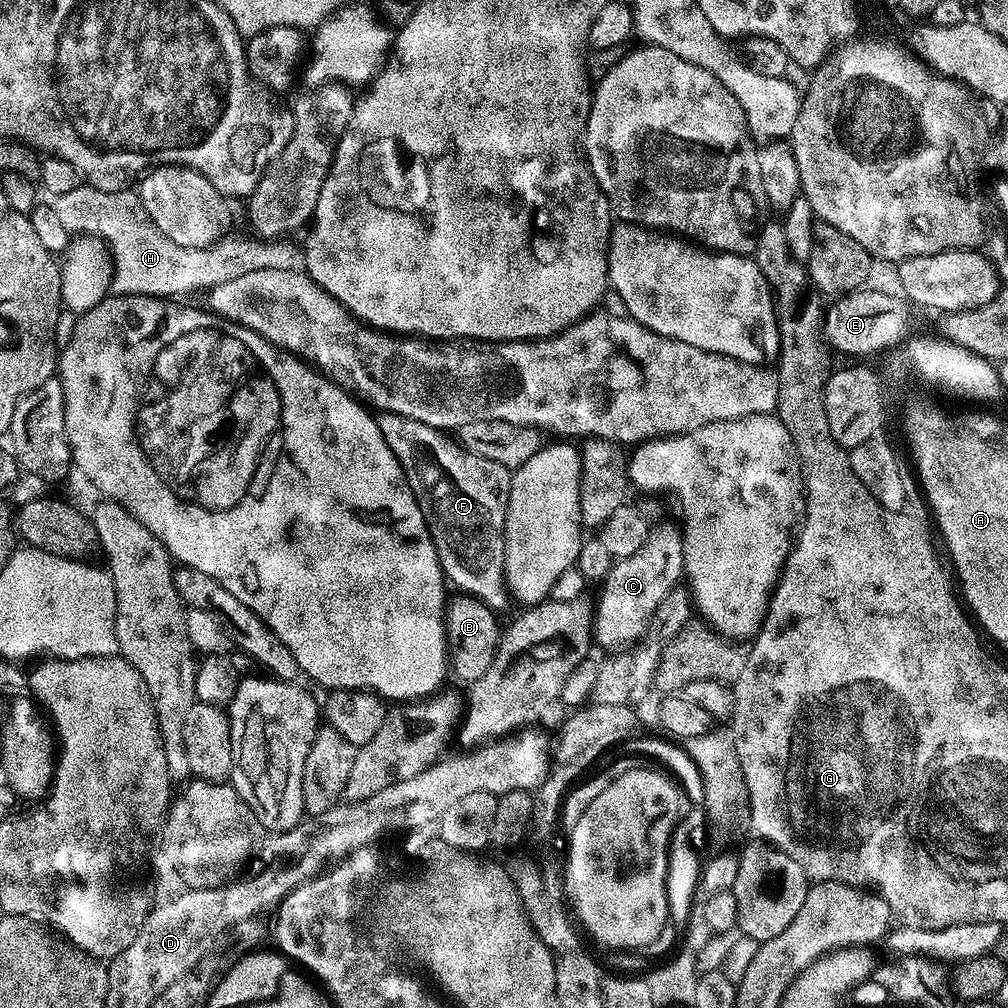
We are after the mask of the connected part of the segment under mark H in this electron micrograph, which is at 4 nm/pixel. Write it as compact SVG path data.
M79 186L71 190L70 193L62 194L55 197L54 207L58 214L62 226L66 226L66 230L70 234L85 234L88 236L99 236L108 246L108 251L112 253L112 292L122 296L158 296L161 298L184 298L187 292L194 292L198 288L211 290L220 283L230 282L231 279L238 278L238 274L250 274L250 270L294 270L295 272L304 271L304 250L299 243L291 244L288 238L261 238L259 235L252 236L235 236L229 234L223 237L217 244L212 244L209 248L183 248L174 242L170 242L170 238L166 238L166 234L162 234L162 230L158 230L158 226L154 226L154 222L146 214L146 210L142 206L139 195L135 191L121 190L118 192L103 192L97 188L89 188L87 186Z

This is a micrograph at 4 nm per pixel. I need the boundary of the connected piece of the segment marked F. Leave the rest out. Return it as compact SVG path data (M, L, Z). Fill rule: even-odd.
M380 412L378 430L398 458L406 482L428 523L428 533L440 556L447 583L463 595L481 600L493 610L509 603L504 583L504 523L512 472L490 458L467 452L447 431L426 426L402 414Z

